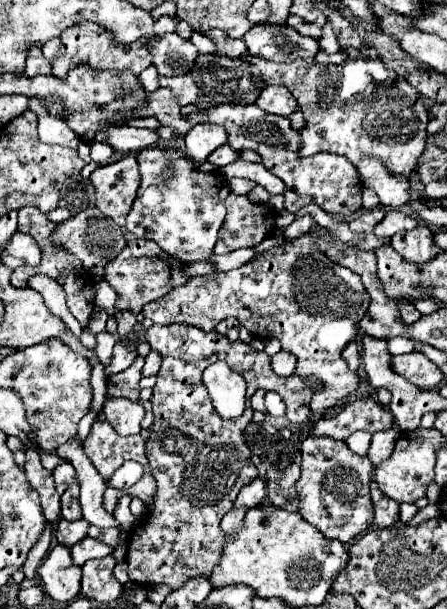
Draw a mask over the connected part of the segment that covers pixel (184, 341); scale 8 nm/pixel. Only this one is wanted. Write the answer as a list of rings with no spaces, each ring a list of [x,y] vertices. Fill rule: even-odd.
[[[168,324],[150,326],[144,332],[144,338],[152,350],[162,356],[162,366],[156,374],[158,382],[152,394],[152,412],[156,420],[152,424],[150,440],[146,442],[148,462],[158,482],[158,490],[152,510],[148,510],[148,516],[138,522],[130,536],[126,564],[132,582],[142,586],[166,584],[172,590],[178,590],[190,578],[210,578],[214,566],[222,558],[226,542],[220,520],[232,508],[240,488],[258,478],[258,470],[250,462],[250,450],[242,438],[244,426],[252,418],[252,392],[256,388],[296,392],[298,424],[306,424],[312,418],[312,390],[308,390],[296,374],[290,378],[276,376],[266,352],[256,352],[250,344],[238,340],[228,342],[228,338],[218,332],[206,334],[196,326]],[[218,360],[224,360],[234,372],[244,376],[247,385],[244,414],[234,420],[224,420],[214,412],[206,388],[200,382],[202,370]]]

